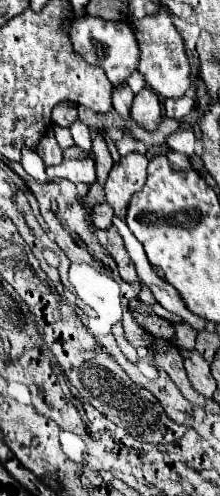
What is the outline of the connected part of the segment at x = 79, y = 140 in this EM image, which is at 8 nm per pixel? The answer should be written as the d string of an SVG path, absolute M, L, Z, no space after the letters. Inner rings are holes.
M75 120L69 126L69 130L71 130L71 136L73 136L75 144L79 148L83 148L83 152L89 152L91 150L91 134L89 134L89 128L81 120Z

